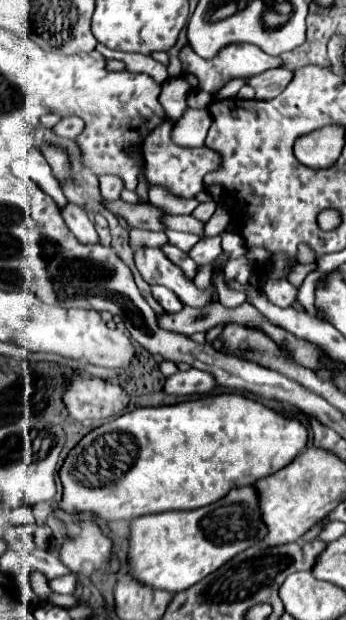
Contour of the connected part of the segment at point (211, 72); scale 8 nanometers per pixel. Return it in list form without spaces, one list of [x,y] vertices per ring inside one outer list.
[[[188,44],[182,46],[180,50],[180,62],[182,62],[182,76],[186,80],[190,80],[190,84],[194,88],[202,88],[206,92],[218,92],[222,86],[226,86],[230,80],[240,78],[240,76],[256,76],[262,74],[268,68],[278,68],[282,62],[280,58],[268,56],[264,54],[260,48],[252,46],[252,44],[228,44],[224,46],[214,58],[204,60],[200,58]]]

